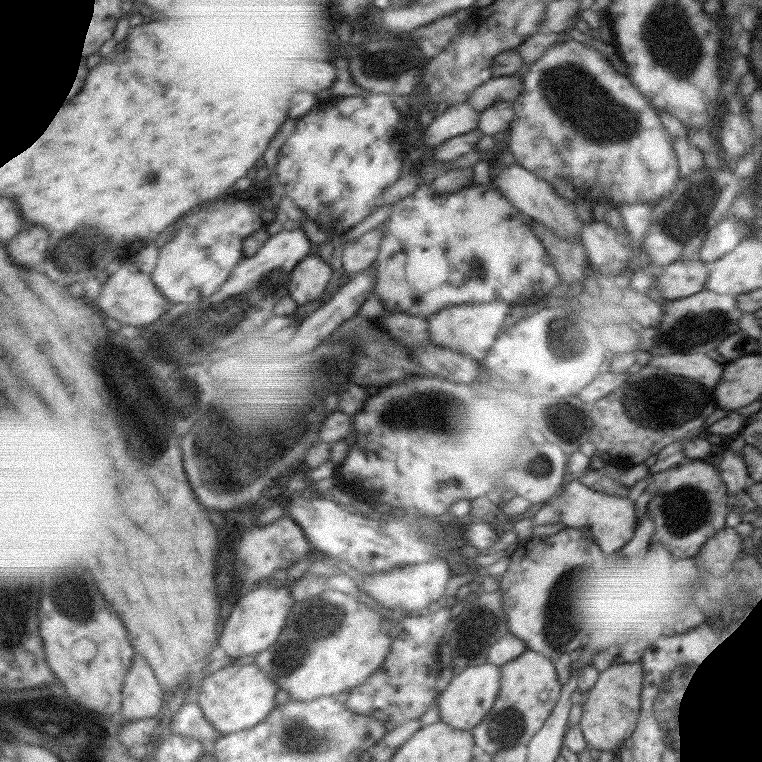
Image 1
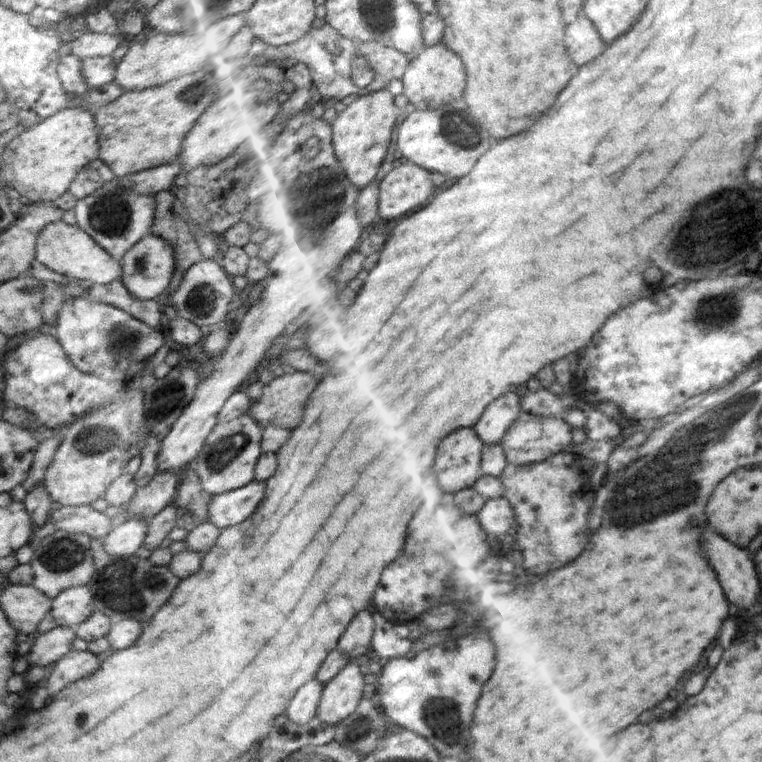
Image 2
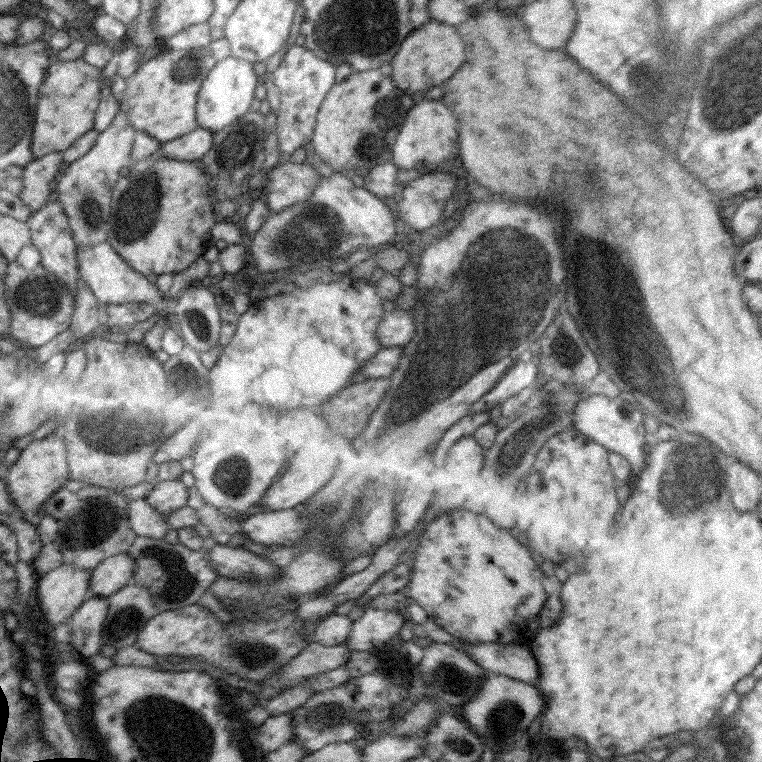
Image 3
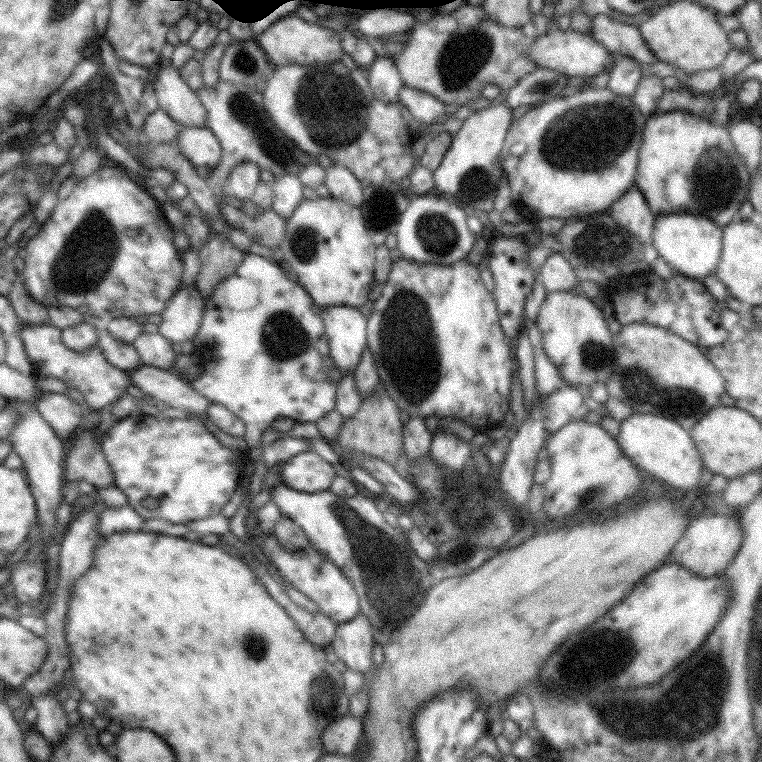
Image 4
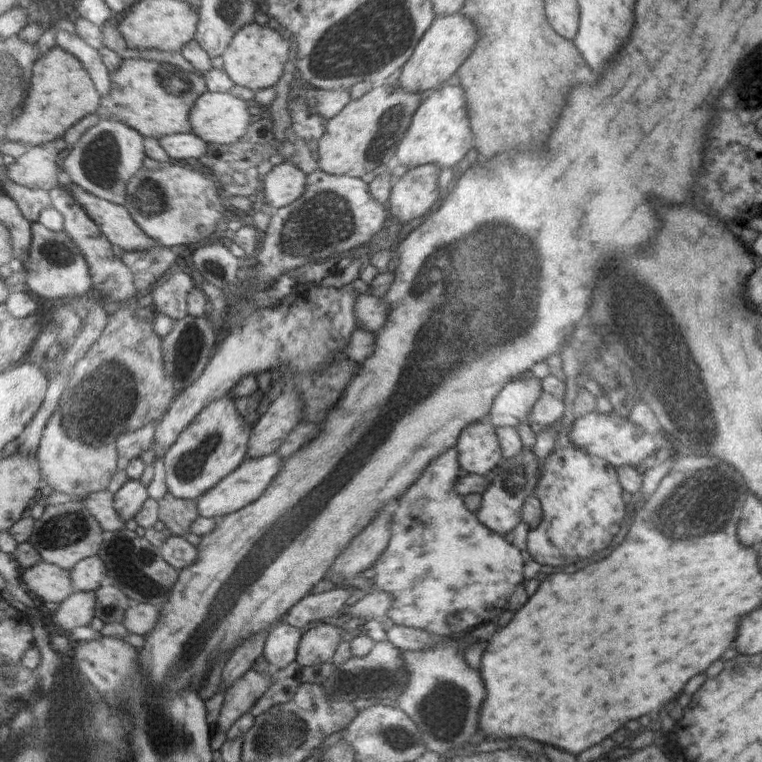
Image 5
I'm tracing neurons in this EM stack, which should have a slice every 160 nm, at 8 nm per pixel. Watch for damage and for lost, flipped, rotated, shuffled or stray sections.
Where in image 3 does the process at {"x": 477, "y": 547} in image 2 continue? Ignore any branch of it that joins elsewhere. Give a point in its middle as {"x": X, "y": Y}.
{"x": 516, "y": 446}

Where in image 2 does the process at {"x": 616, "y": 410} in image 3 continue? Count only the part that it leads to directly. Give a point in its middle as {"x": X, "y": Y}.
{"x": 531, "y": 439}

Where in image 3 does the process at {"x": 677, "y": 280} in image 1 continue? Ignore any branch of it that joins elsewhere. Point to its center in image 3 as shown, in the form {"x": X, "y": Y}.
{"x": 115, "y": 573}

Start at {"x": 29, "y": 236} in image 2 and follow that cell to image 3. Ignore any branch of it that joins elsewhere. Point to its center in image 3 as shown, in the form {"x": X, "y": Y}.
{"x": 40, "y": 179}

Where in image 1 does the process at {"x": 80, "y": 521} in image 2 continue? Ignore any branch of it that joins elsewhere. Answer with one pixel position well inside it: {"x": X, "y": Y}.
{"x": 645, "y": 309}

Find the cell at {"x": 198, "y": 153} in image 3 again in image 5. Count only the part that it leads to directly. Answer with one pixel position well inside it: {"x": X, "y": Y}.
{"x": 188, "y": 146}

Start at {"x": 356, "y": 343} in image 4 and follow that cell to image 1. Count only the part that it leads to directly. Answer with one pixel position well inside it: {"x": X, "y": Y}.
{"x": 469, "y": 328}

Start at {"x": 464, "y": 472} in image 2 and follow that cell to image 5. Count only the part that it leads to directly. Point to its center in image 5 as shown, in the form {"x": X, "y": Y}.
{"x": 480, "y": 451}

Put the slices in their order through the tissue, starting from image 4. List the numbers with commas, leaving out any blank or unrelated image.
4, 1, 3, 5, 2

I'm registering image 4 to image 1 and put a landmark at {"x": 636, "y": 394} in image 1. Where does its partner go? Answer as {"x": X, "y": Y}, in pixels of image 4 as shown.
{"x": 332, "y": 141}

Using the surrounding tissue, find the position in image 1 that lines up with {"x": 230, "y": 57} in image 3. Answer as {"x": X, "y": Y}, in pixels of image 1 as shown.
{"x": 473, "y": 721}

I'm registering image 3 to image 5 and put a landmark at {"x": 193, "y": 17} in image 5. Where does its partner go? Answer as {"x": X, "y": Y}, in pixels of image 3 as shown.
{"x": 199, "y": 3}

